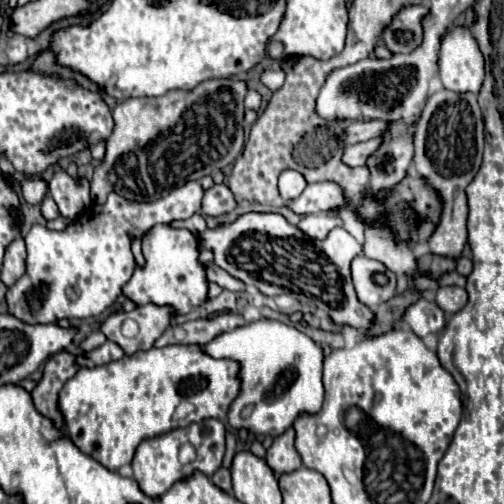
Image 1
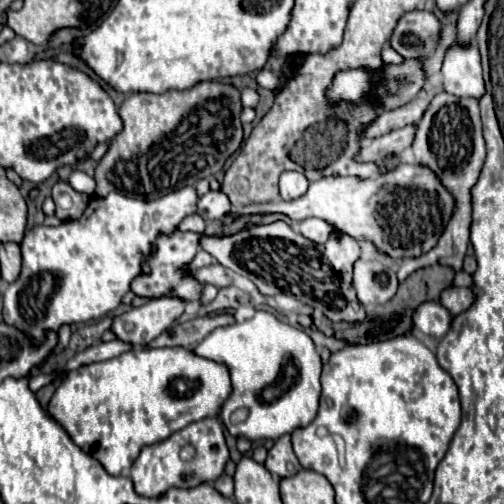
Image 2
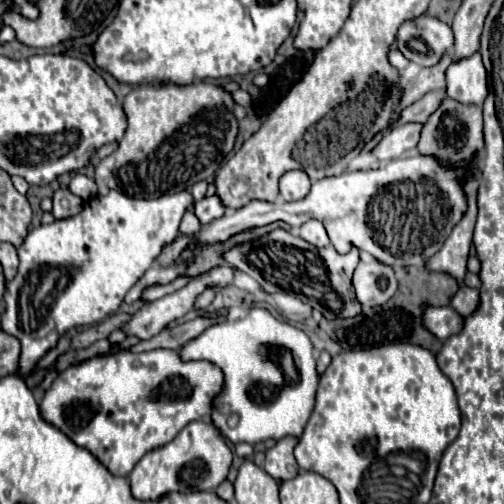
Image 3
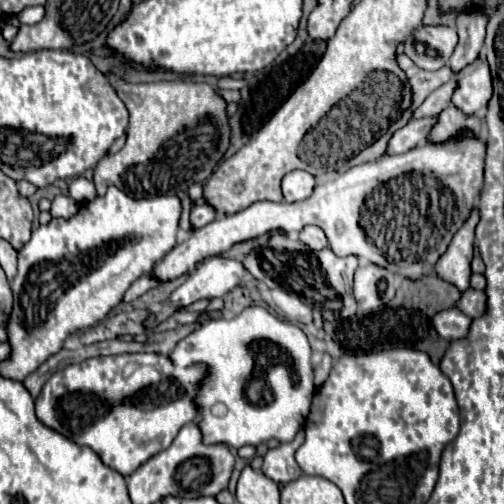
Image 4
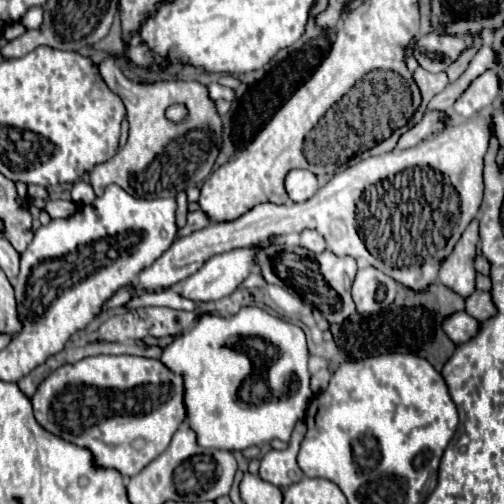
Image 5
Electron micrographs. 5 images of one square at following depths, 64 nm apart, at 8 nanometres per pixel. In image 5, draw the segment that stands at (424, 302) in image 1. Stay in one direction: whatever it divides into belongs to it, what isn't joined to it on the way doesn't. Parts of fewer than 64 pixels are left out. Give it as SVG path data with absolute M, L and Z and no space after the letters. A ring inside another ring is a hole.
M454 312L452 316L442 320L442 330L454 344L462 344L470 340L476 334L476 328L478 328L478 320L474 320L466 312Z

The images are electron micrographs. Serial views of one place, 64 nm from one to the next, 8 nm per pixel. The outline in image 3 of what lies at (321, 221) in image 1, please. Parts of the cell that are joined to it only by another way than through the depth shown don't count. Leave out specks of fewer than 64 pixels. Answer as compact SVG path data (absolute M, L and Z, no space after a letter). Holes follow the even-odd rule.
M308 220L308 222L304 222L300 226L300 236L306 242L310 242L310 244L314 244L318 248L326 246L330 242L328 234L326 234L326 228L324 228L324 224L320 224L320 220Z

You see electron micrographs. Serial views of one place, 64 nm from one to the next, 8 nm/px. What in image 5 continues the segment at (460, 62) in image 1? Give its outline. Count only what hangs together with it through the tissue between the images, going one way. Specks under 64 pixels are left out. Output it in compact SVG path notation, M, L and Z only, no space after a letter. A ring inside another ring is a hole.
M486 70L484 74L480 74L470 86L468 90L456 100L454 104L454 114L468 118L476 112L480 112L482 108L490 106L496 100L496 92L498 92L498 80L496 80L496 72L494 70Z

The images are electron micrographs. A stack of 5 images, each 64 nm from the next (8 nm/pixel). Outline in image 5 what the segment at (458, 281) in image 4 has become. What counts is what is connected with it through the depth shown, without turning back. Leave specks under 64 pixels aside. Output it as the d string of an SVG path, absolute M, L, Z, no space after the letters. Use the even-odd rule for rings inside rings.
M472 220L462 232L452 254L440 266L440 282L460 296L470 296L474 292L474 256L478 244L478 220Z

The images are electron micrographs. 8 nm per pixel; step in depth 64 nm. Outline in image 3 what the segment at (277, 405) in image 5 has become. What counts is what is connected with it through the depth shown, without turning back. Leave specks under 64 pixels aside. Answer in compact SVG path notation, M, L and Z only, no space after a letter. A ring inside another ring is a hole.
M252 308L250 314L236 322L222 322L214 324L206 332L202 332L196 340L190 340L180 350L182 360L208 360L224 370L226 376L226 388L222 394L214 398L214 412L212 422L220 430L222 436L226 436L230 442L264 442L268 438L280 440L284 436L300 436L310 420L310 414L316 404L316 390L318 390L318 372L316 372L316 358L314 358L314 346L310 338L300 330L294 328L288 322L276 320L266 308ZM236 412L240 416L238 424L234 428L228 426L228 416Z

